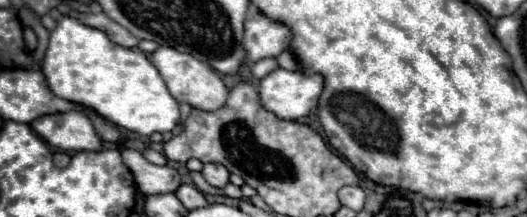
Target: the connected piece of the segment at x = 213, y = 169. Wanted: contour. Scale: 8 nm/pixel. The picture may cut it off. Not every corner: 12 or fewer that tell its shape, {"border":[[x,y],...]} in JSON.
{"border":[[204,164],[202,176],[208,184],[222,188],[230,172],[220,164]]}

